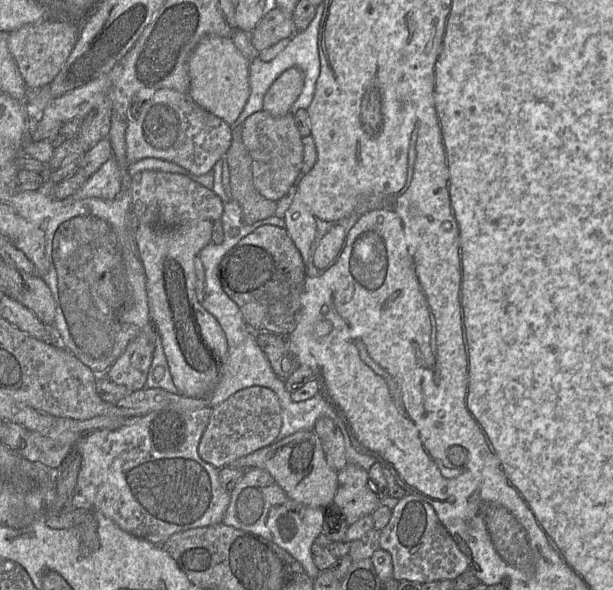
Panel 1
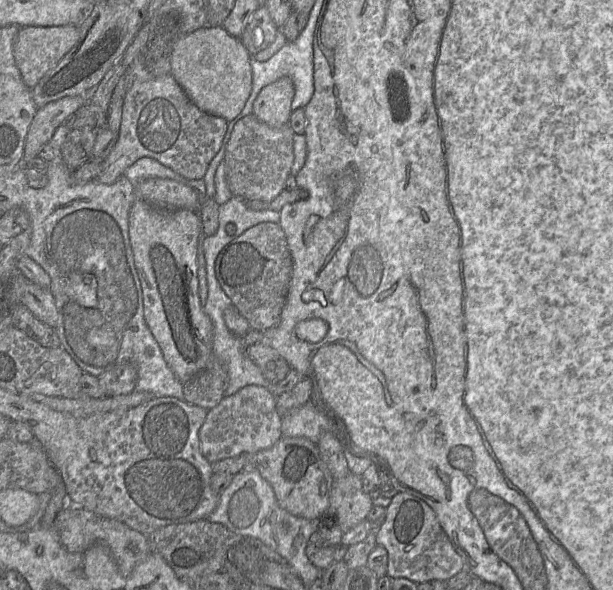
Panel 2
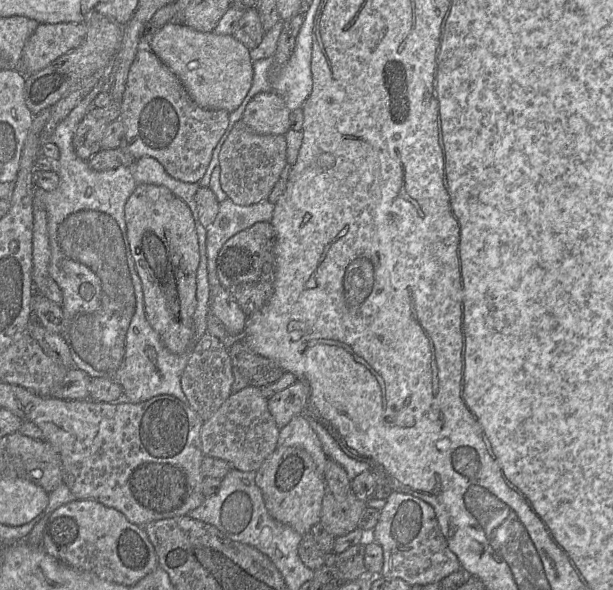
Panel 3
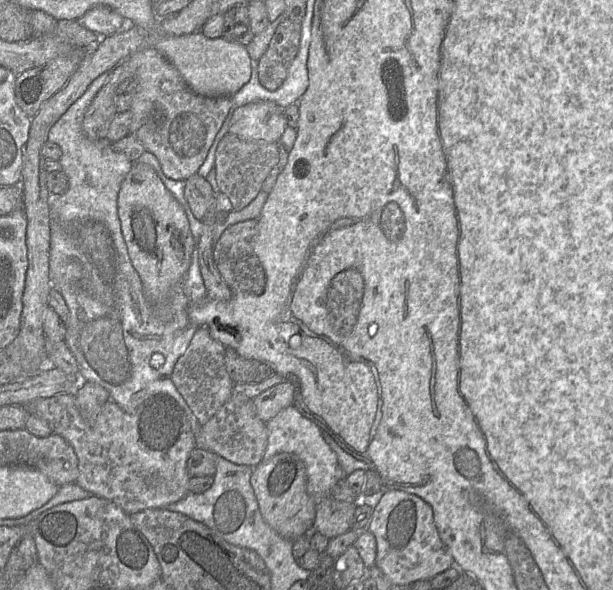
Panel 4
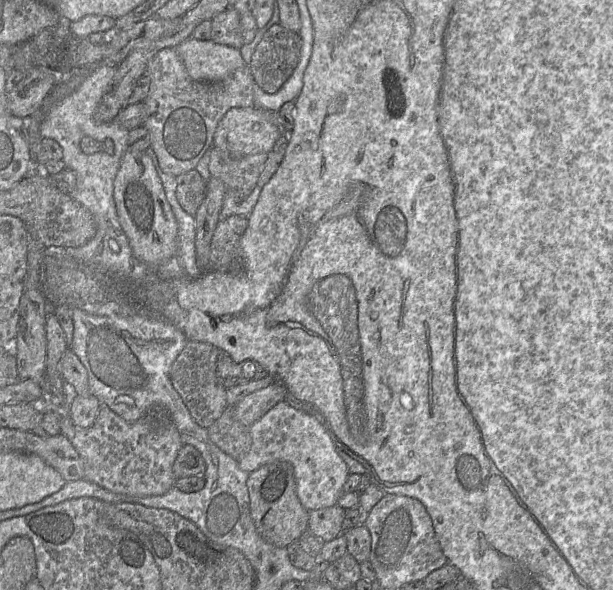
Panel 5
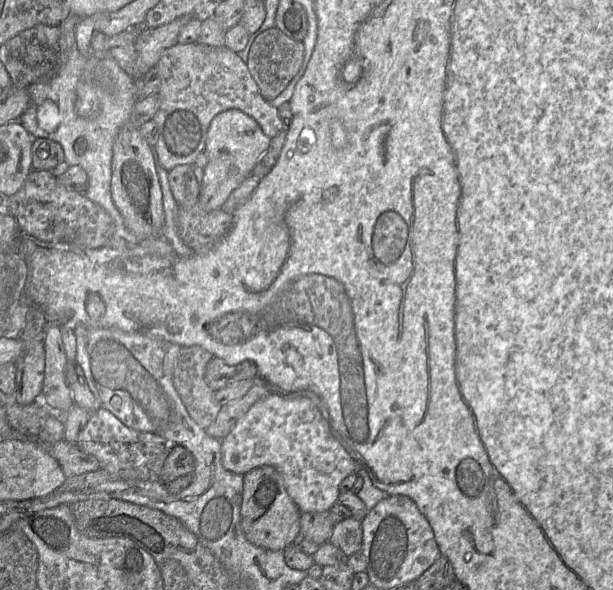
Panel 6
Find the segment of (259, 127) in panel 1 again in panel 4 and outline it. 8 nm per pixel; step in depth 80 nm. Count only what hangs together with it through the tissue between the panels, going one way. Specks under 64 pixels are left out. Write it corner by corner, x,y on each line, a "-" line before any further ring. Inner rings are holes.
227,133
220,142
215,155
217,184
221,193
227,195
236,210
249,205
262,190
270,171
279,161
279,144
265,141
245,141

